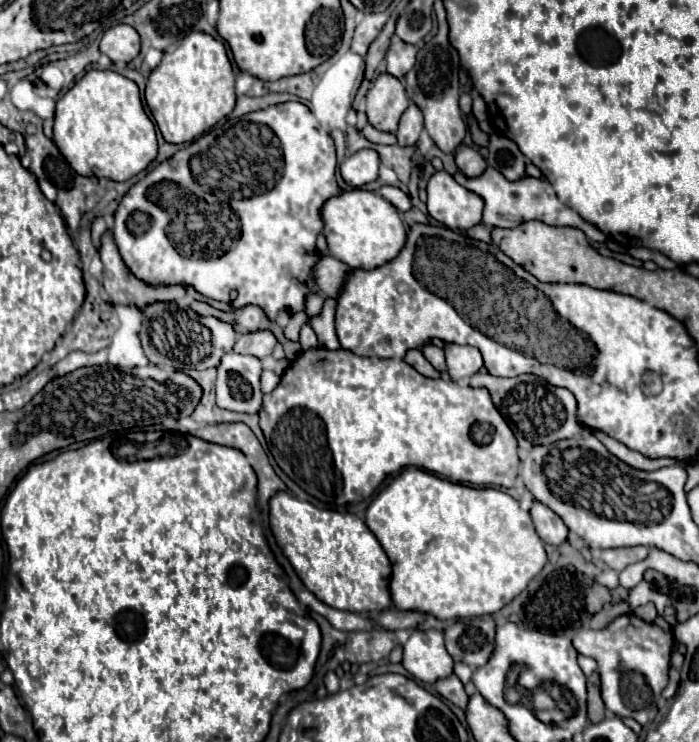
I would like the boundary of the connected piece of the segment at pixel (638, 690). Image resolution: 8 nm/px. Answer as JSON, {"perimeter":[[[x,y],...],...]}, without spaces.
{"perimeter":[[[622,614],[602,630],[578,628],[574,632],[572,644],[580,654],[598,662],[604,706],[620,718],[634,718],[638,724],[646,724],[650,714],[656,712],[656,696],[660,696],[668,684],[674,634],[660,628],[658,624],[640,620],[634,614]]]}

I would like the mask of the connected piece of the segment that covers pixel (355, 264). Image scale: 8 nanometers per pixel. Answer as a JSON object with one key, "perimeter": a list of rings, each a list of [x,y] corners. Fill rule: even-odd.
{"perimeter":[[[360,188],[328,198],[328,202],[322,206],[322,222],[330,256],[348,264],[350,268],[372,270],[384,262],[390,262],[402,250],[406,238],[406,228],[396,208],[382,196]]]}

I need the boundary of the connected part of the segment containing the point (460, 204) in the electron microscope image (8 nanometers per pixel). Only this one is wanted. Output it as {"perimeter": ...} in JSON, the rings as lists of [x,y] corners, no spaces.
{"perimeter":[[[446,170],[436,172],[428,180],[428,212],[440,224],[456,228],[472,228],[482,220],[484,202],[478,194],[460,186]]]}

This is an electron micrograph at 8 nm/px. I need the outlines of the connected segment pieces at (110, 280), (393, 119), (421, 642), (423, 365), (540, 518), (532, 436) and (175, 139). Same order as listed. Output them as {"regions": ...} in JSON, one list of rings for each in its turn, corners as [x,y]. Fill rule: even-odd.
{"regions":[[[[110,230],[102,234],[98,252],[104,264],[102,286],[114,304],[136,306],[142,310],[146,304],[152,304],[152,302],[178,300],[186,292],[184,286],[148,286],[148,282],[140,282],[120,258]]],[[[380,74],[366,94],[366,116],[368,122],[384,132],[396,132],[402,112],[410,100],[398,78],[392,74]]],[[[414,630],[404,648],[402,666],[418,680],[434,684],[452,674],[452,658],[444,648],[440,630]]],[[[408,350],[408,354],[406,354],[404,360],[406,360],[410,366],[414,366],[420,374],[424,374],[424,376],[428,376],[428,378],[448,378],[448,374],[446,374],[446,372],[438,372],[438,370],[422,356],[420,350]]],[[[536,502],[532,504],[530,508],[530,516],[534,520],[534,528],[538,532],[538,536],[546,542],[546,544],[562,544],[568,536],[568,528],[566,524],[562,522],[562,518],[552,512],[548,506],[544,506],[542,502]]],[[[476,372],[470,378],[470,386],[482,386],[492,394],[492,400],[498,408],[498,412],[504,416],[512,432],[516,434],[516,440],[520,448],[530,450],[538,444],[552,444],[564,438],[578,438],[586,432],[590,432],[586,426],[580,426],[580,420],[576,418],[576,398],[570,390],[552,386],[544,378],[538,378],[534,374],[520,374],[514,378],[498,378],[492,374]]],[[[186,34],[174,52],[166,52],[162,62],[152,70],[146,82],[146,104],[152,110],[154,122],[170,144],[190,142],[234,108],[234,72],[226,48],[210,34]]]]}

